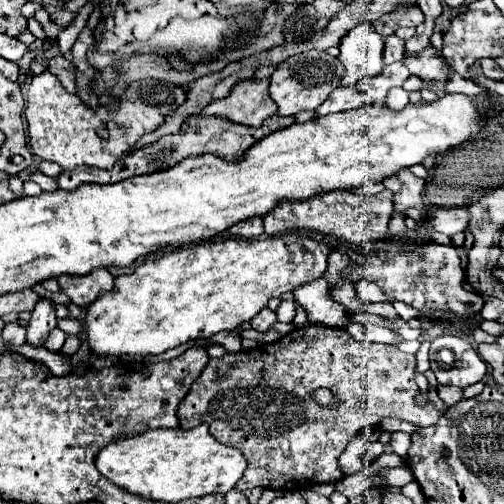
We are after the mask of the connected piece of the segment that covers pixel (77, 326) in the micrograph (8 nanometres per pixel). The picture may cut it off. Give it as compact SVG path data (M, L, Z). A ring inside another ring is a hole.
M58 319L57 323L68 335L78 335L81 332L81 322L78 319Z

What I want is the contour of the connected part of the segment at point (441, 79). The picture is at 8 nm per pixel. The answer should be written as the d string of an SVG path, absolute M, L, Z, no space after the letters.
M428 44L424 50L406 56L404 64L414 76L428 84L438 98L446 94L446 82L452 78L452 70L446 66L442 52L438 48Z

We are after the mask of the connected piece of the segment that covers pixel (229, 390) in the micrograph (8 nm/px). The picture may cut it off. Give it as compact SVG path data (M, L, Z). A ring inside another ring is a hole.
M308 324L282 336L278 342L242 352L242 356L236 352L222 358L212 358L178 406L178 418L182 428L194 428L200 422L208 422L210 432L218 442L242 450L248 458L248 470L236 484L236 490L256 486L274 490L306 490L316 484L338 482L344 478L338 466L338 456L346 450L348 440L362 432L362 428L378 426L382 418L400 418L418 426L431 426L438 422L444 413L438 412L431 402L425 407L414 404L414 398L420 392L414 382L414 368L416 358L394 346L358 342L346 330ZM318 388L326 388L336 396L336 408L326 408L312 400L312 392Z

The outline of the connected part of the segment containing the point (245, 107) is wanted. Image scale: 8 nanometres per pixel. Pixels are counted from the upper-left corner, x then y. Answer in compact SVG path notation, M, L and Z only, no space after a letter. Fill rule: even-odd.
M248 78L238 82L226 98L212 100L202 114L204 116L224 116L236 124L262 126L266 118L276 112L276 104L268 94L268 78L256 80Z

